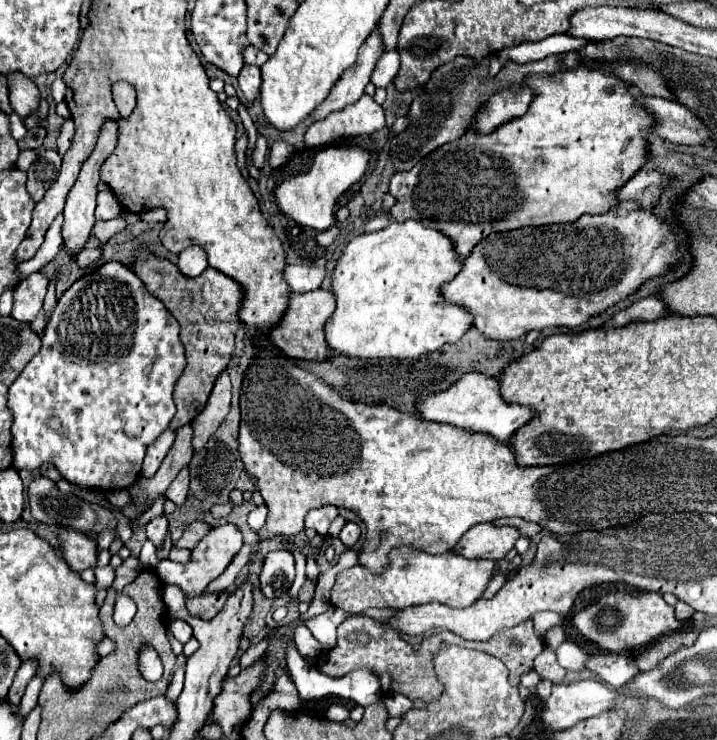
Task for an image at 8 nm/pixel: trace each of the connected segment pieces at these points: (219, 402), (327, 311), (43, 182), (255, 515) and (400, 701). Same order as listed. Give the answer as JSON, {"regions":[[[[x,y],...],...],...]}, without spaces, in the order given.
{"regions":[[[[226,370],[218,376],[212,394],[208,398],[206,408],[198,414],[198,418],[192,422],[194,438],[192,446],[194,450],[202,450],[208,438],[218,430],[218,426],[224,422],[224,418],[230,412],[230,402],[232,402],[232,392],[230,392],[230,378]]],[[[312,290],[304,294],[290,294],[288,310],[282,314],[280,322],[266,330],[270,340],[290,358],[304,358],[304,360],[324,360],[330,356],[330,348],[324,340],[324,324],[328,316],[334,312],[334,296],[328,290]]],[[[40,150],[36,162],[28,170],[28,194],[40,202],[44,192],[56,182],[62,158],[56,150]]],[[[260,506],[260,508],[254,508],[250,514],[248,514],[248,524],[254,532],[260,532],[266,524],[266,506]]],[[[404,694],[388,696],[388,698],[384,698],[384,704],[386,704],[390,716],[402,716],[404,712],[408,712],[412,708],[412,700],[406,698]]]]}

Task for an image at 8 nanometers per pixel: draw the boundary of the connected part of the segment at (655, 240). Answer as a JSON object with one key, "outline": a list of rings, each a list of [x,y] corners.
{"outline":[[[620,202],[612,210],[596,216],[582,216],[572,224],[552,224],[544,228],[520,228],[512,232],[490,234],[474,246],[472,254],[462,260],[462,270],[454,280],[442,286],[442,296],[468,310],[474,326],[494,340],[516,340],[530,330],[554,326],[580,326],[590,316],[620,302],[640,288],[646,278],[662,276],[678,262],[678,240],[668,224],[660,222],[634,202]]]}

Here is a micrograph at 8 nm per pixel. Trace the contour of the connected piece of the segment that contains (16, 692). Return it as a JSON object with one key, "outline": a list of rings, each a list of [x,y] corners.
{"outline":[[[36,658],[24,660],[24,662],[20,664],[20,668],[18,668],[16,676],[14,676],[14,682],[12,682],[12,686],[10,686],[10,692],[8,692],[8,700],[10,700],[12,706],[18,706],[18,704],[20,704],[20,698],[22,698],[22,694],[24,694],[24,690],[26,690],[26,684],[32,680],[32,676],[36,674],[36,670],[38,670]]]}

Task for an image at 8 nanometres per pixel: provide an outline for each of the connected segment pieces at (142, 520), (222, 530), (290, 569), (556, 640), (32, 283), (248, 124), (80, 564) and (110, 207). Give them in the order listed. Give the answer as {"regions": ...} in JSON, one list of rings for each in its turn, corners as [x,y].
{"regions":[[[[165,494],[159,496],[153,503],[152,507],[145,512],[138,520],[131,521],[130,527],[132,529],[145,526],[152,518],[162,515],[164,511],[164,503],[167,497]]],[[[224,524],[224,526],[212,528],[200,540],[200,544],[192,550],[192,560],[188,564],[176,564],[172,560],[160,560],[160,564],[156,566],[156,572],[164,584],[178,584],[182,588],[184,596],[204,594],[204,588],[208,586],[208,582],[212,582],[216,576],[220,576],[224,572],[224,568],[228,566],[228,562],[234,558],[234,554],[240,548],[242,548],[242,532],[238,530],[236,524]]],[[[274,550],[266,554],[260,588],[266,598],[280,598],[286,594],[294,582],[294,558],[288,550]]],[[[563,625],[552,627],[545,636],[546,643],[553,649],[556,649],[565,639]]],[[[40,272],[30,274],[28,278],[24,278],[14,290],[12,318],[20,320],[20,322],[32,322],[34,316],[42,308],[46,288],[48,288],[48,278]]],[[[244,102],[240,104],[238,112],[240,112],[240,118],[242,118],[242,124],[244,124],[244,128],[246,128],[246,134],[248,134],[248,142],[252,142],[252,140],[256,138],[256,126],[254,126],[252,118],[248,116],[248,112],[246,112],[246,106],[244,106]]],[[[62,528],[58,534],[58,542],[62,558],[74,572],[96,566],[96,542],[88,534]]],[[[100,192],[98,194],[98,206],[96,206],[96,222],[104,222],[110,218],[116,218],[122,206],[116,202],[116,196],[112,192]]]]}

